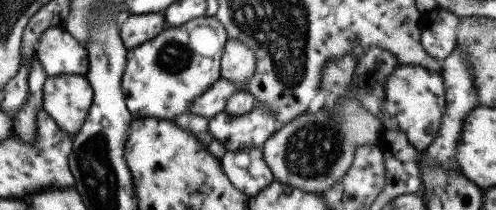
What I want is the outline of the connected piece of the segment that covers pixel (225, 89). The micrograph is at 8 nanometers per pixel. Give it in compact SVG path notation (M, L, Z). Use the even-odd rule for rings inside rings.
M217 79L202 95L193 99L193 104L189 105L187 112L193 112L197 116L213 118L225 110L227 100L237 92L237 86L229 80Z

